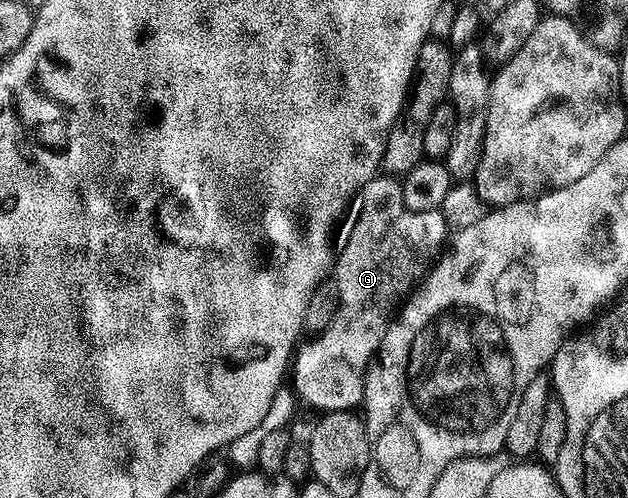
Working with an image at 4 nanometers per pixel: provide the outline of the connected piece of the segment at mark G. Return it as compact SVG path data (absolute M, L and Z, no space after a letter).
M378 174L365 183L359 193L360 204L361 213L345 245L342 248L340 245L335 256L335 279L341 299L339 310L324 331L310 339L313 340L310 344L302 343L296 349L291 364L291 387L294 393L300 399L302 396L311 407L321 408L322 413L353 410L362 403L365 374L383 342L383 334L389 328L403 298L408 297L424 280L447 244L447 225L443 213L440 210L416 212L407 207L403 202L401 180L396 176Z

